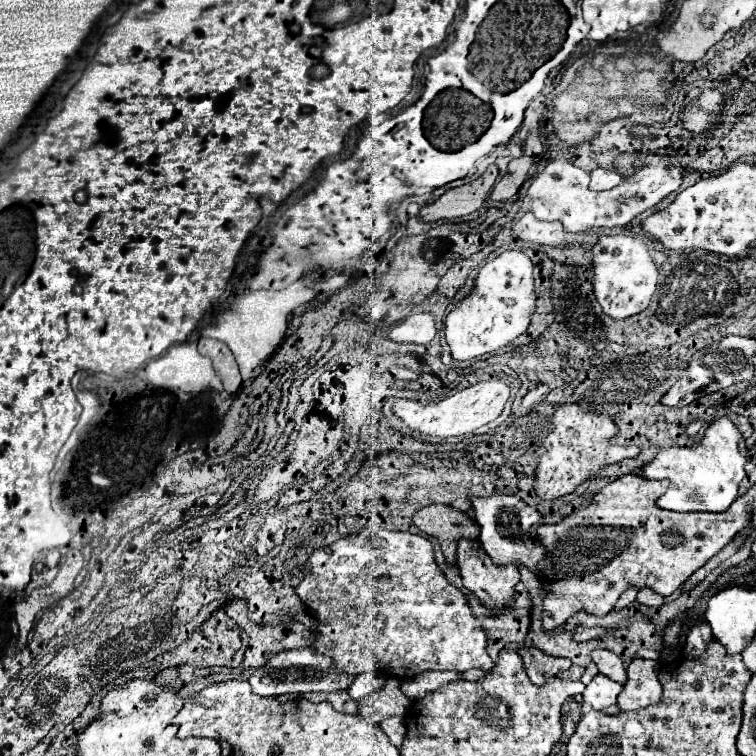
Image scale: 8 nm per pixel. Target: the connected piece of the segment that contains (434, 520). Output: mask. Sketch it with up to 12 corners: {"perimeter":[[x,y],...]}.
{"perimeter":[[445,504],[417,510],[413,522],[439,540],[449,566],[457,540],[479,538],[467,514]]}

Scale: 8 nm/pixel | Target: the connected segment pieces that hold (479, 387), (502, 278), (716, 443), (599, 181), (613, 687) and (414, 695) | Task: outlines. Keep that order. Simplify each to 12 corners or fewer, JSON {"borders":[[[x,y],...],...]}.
{"borders":[[[479,382],[441,400],[397,398],[421,436],[453,438],[493,422],[509,386]],[[507,250],[445,318],[455,360],[527,330],[533,262]],[[727,416],[641,470],[671,480],[657,506],[725,512],[747,458]],[[591,172],[590,190],[603,191],[621,182],[619,172]],[[597,674],[583,690],[593,710],[617,704],[621,684]],[[425,672],[403,682],[401,690],[411,700],[459,680],[453,672]]]}

